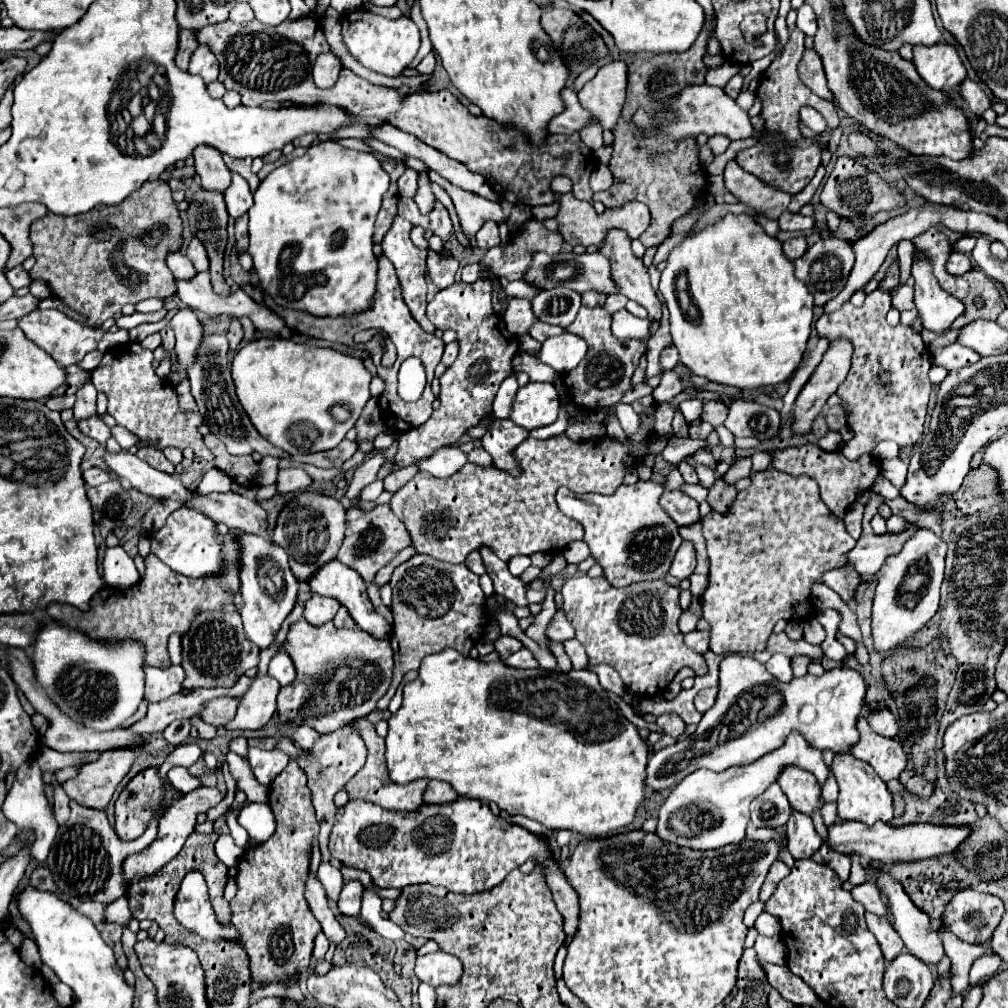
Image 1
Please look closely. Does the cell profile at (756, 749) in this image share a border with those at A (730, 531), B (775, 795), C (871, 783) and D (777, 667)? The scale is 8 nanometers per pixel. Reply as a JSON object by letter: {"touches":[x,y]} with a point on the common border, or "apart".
{"A":{"touches":[739,653]},"B":"apart","C":{"touches":[841,753]},"D":{"touches":[776,677]}}

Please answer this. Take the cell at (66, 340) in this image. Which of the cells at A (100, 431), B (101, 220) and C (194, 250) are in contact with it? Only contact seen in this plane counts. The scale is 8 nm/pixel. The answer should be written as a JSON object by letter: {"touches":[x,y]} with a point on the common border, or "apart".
{"A":"apart","B":{"touches":[94,325]},"C":"apart"}

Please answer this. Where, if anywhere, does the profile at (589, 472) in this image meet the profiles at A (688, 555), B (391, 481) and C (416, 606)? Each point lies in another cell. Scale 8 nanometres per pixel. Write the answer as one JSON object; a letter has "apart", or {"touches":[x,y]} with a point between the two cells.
{"A":"apart","B":{"touches":[406,482]},"C":{"touches":[439,559]}}

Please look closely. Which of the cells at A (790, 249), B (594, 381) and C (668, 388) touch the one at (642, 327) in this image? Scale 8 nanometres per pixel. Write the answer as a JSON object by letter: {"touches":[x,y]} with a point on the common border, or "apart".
{"A":"apart","B":{"touches":[624,338]},"C":"apart"}

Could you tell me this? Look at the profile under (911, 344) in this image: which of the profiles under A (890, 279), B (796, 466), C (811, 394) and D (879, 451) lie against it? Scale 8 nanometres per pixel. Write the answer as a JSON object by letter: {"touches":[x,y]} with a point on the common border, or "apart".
{"A":{"touches":[884,291]},"B":{"touches":[853,459]},"C":{"touches":[850,360]},"D":{"touches":[887,440]}}

